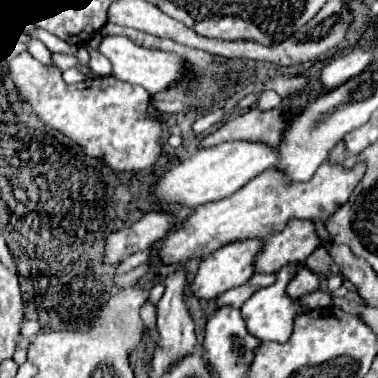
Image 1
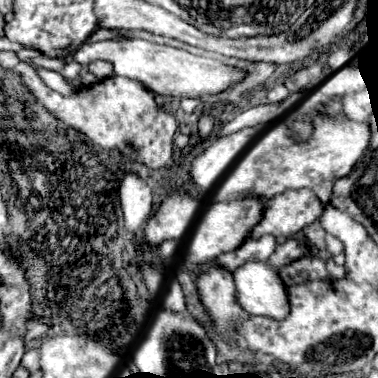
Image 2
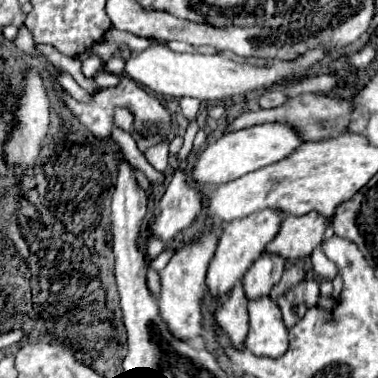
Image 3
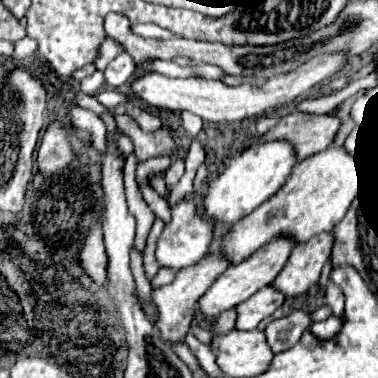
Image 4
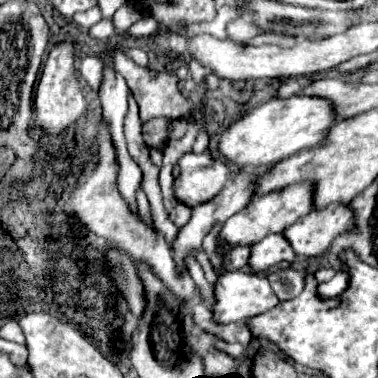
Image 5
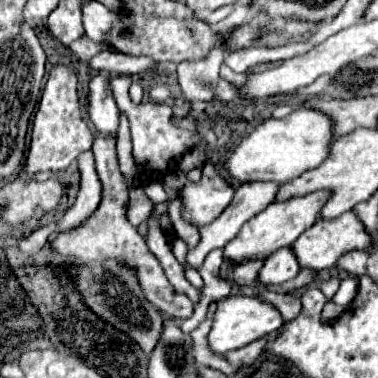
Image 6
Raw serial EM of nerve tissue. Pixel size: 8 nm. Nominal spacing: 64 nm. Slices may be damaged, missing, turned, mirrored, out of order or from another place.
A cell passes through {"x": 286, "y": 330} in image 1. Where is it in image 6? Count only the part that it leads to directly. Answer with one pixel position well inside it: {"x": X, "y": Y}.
{"x": 240, "y": 320}

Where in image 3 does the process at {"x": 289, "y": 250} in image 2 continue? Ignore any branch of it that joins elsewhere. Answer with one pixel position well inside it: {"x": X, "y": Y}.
{"x": 292, "y": 274}

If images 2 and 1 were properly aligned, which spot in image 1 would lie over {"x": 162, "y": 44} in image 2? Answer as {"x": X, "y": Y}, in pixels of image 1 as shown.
{"x": 164, "y": 49}

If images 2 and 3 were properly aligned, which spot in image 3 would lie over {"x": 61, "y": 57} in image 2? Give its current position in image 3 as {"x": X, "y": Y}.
{"x": 75, "y": 53}

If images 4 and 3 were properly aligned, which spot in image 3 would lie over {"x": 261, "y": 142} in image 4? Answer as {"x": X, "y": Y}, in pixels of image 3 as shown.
{"x": 268, "y": 118}

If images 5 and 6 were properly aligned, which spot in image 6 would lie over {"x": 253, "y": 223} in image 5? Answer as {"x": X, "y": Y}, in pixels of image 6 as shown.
{"x": 251, "y": 244}

